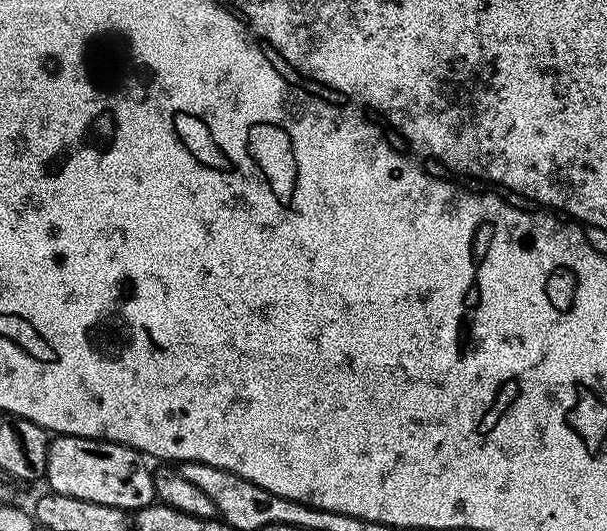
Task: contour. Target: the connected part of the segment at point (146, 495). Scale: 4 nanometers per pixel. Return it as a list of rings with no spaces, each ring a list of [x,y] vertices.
[[[57,435],[49,445],[44,482],[49,483],[49,491],[136,513],[144,507],[153,506],[157,497],[153,471],[145,463],[148,463],[146,456],[134,447],[107,443],[104,439]]]

